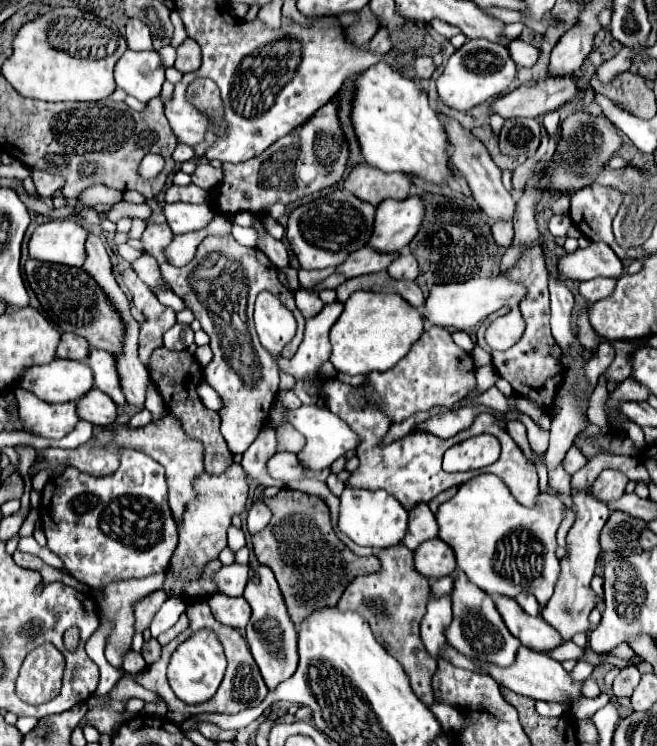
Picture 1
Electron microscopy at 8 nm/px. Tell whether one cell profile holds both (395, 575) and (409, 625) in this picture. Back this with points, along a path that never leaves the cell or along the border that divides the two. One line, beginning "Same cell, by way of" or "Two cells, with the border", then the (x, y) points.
Same cell, by way of (405, 600)

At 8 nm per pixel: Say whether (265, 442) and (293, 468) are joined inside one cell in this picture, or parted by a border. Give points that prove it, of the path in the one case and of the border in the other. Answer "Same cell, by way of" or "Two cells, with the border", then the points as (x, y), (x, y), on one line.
Two cells, with the border (276, 452), (273, 455), (273, 457), (269, 459), (269, 462), (267, 463), (267, 469), (268, 474), (273, 479), (276, 479), (279, 482), (279, 485)

